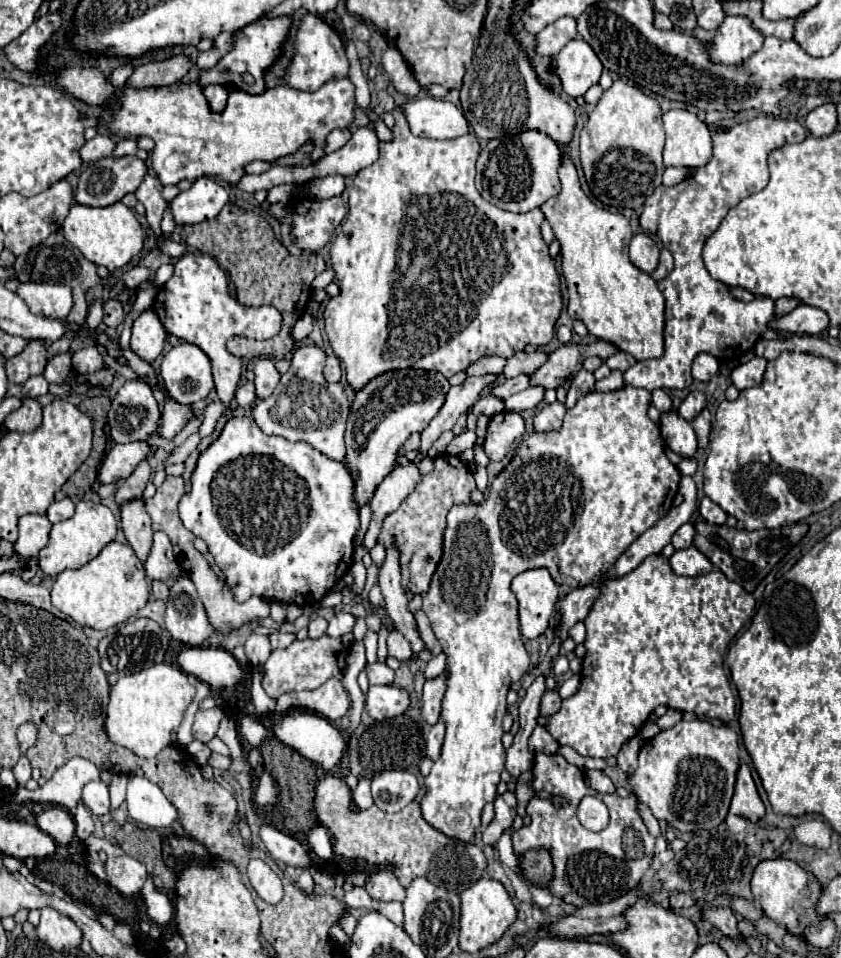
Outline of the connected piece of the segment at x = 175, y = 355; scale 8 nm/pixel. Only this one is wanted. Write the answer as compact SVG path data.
M183 341L163 357L161 379L173 399L193 405L213 389L211 361L197 345Z

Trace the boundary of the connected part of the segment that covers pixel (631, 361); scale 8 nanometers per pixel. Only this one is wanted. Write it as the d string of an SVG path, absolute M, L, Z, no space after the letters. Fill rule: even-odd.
M619 351L619 353L611 355L611 357L609 357L605 363L607 363L611 369L617 369L617 371L625 371L625 369L629 369L631 365L635 365L635 363L637 363L637 359L635 359L635 357L631 357L631 353Z

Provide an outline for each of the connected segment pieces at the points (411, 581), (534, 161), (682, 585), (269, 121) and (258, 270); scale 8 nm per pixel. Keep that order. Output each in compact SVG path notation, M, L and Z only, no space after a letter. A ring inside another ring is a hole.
M437 455L433 459L433 471L423 475L415 489L403 499L399 509L383 519L378 540L385 547L395 547L399 551L403 575L401 585L405 591L421 595L427 593L431 577L443 557L443 529L447 527L447 509L453 505L467 505L473 491L475 479L469 465L453 455Z
M523 131L515 139L491 139L477 159L477 189L499 209L513 213L533 211L559 193L559 161L559 145L539 131Z
M649 555L629 575L607 581L601 597L585 617L587 637L579 691L563 699L557 713L551 715L547 729L561 745L569 745L583 757L609 759L621 745L637 735L655 707L665 705L677 711L707 715L729 723L736 719L736 695L723 671L723 659L729 643L751 619L755 599L741 585L727 581L719 569L699 577L679 577L671 571L663 555Z
M71 67L63 69L57 83L77 99L91 103L113 101L121 103L121 109L113 115L109 131L121 137L151 137L155 149L151 155L153 171L163 185L177 185L181 179L195 181L203 175L217 177L225 183L235 185L245 175L245 165L261 159L273 161L281 155L295 153L305 141L313 141L313 161L319 161L327 133L333 129L349 127L353 121L355 87L345 79L333 79L315 93L305 93L293 87L267 89L261 95L247 95L243 91L229 93L229 103L223 113L213 113L203 89L197 83L179 83L175 89L131 89L123 87L121 95L115 97L115 87L103 79L97 69Z
M227 203L221 213L207 223L185 225L181 237L187 245L209 253L221 269L229 275L229 281L235 285L237 301L245 307L273 305L283 315L281 331L265 341L249 341L249 345L239 345L239 337L227 341L227 351L235 357L273 357L281 359L285 353L295 349L295 341L289 337L291 327L303 315L305 305L311 297L311 281L315 275L325 271L325 261L319 255L313 259L301 259L287 253L287 249L275 239L271 225L265 217L257 213L247 213L233 203ZM227 239L227 241L225 241Z

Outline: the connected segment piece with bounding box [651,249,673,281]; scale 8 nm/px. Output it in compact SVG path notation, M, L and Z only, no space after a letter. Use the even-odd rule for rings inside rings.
M661 249L659 265L657 265L657 269L651 273L651 277L653 277L655 281L661 281L663 277L667 277L667 273L671 273L671 269L673 269L673 257L671 257L671 253L669 253L667 249Z

